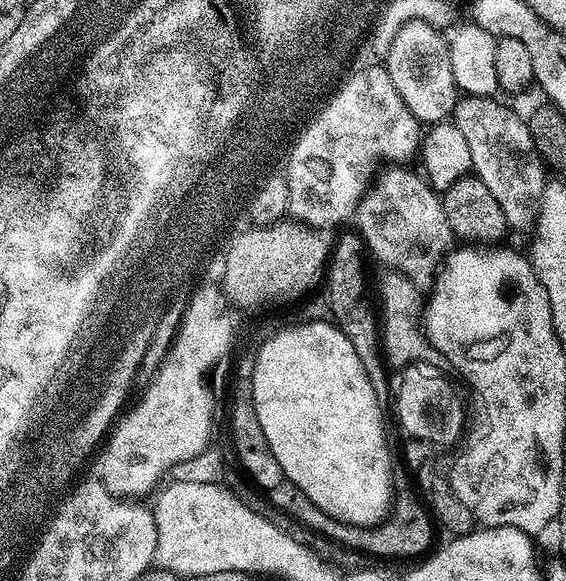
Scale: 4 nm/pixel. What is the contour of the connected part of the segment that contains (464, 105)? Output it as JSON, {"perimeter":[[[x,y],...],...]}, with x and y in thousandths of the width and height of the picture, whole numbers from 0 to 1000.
{"perimeter":[[[820,167],[809,174],[807,191],[800,198],[800,212],[818,222],[825,248],[830,253],[834,294],[853,313],[860,327],[873,336],[875,348],[889,361],[898,394],[935,398],[947,387],[954,367],[956,346],[961,343],[970,306],[965,306],[966,286],[947,262],[947,248],[933,212],[899,186],[885,182],[873,167]]]}

